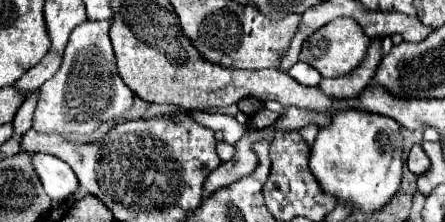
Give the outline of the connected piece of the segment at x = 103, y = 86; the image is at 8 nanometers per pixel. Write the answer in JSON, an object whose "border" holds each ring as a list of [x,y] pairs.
{"border":[[[84,21],[72,29],[60,69],[40,87],[36,111],[32,117],[34,131],[88,137],[102,125],[116,125],[134,105],[134,91],[124,85],[116,71],[108,27],[110,21]]]}

